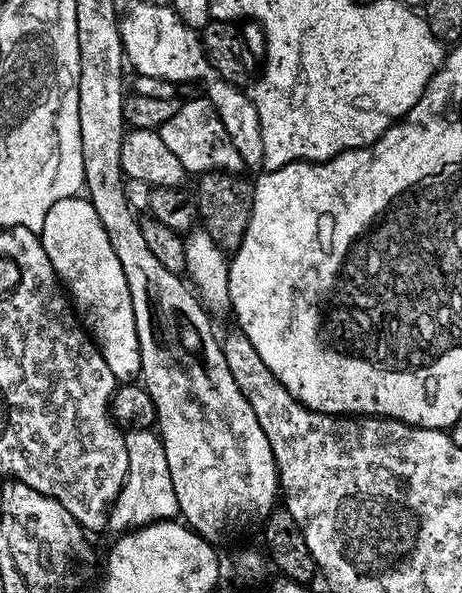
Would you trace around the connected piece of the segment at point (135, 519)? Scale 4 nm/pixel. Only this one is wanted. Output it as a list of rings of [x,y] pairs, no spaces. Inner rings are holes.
[[[152,430],[126,432],[125,445],[129,472],[109,513],[108,528],[114,534],[124,534],[158,520],[175,519],[179,515],[179,503],[176,502],[176,492],[172,487],[161,437]]]

